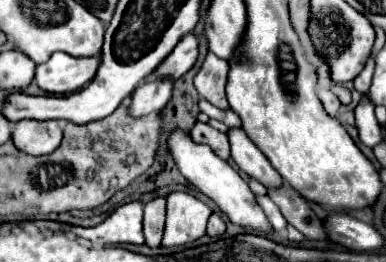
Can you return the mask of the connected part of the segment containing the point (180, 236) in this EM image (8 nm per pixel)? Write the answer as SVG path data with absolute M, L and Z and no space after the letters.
M172 192L168 194L166 206L166 230L164 230L164 246L180 246L190 244L206 234L206 222L212 210L196 196L188 192Z

